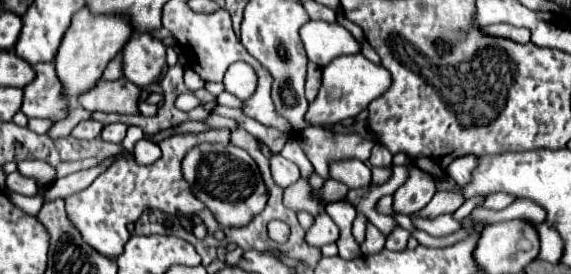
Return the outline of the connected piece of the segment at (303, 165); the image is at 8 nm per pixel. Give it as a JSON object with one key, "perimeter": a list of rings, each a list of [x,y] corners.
{"perimeter":[[[289,139],[285,144],[285,158],[291,159],[292,162],[298,164],[300,172],[302,172],[302,178],[308,178],[308,174],[312,172],[312,164],[308,162],[304,150],[300,148],[300,144],[296,142],[296,139]]]}

